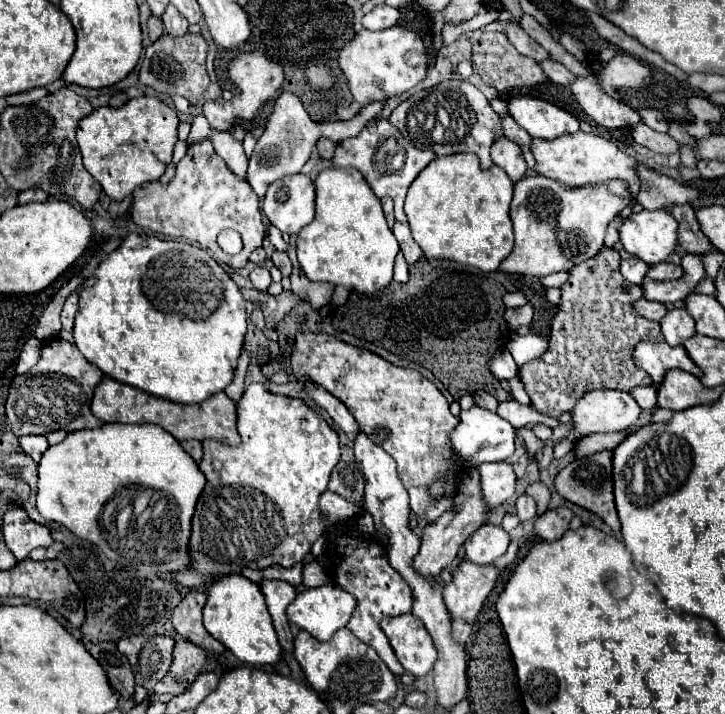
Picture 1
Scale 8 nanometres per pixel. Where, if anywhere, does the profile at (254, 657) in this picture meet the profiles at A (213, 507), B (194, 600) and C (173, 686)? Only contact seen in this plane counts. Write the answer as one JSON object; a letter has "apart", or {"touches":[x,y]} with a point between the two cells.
{"A":{"touches":[228,574]},"B":{"touches":[205,627]},"C":"apart"}

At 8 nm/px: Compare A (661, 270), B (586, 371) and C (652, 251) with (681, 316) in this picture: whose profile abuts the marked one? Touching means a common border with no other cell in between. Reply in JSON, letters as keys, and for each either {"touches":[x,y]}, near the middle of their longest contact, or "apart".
{"A":"apart","B":{"touches":[661,332]},"C":"apart"}

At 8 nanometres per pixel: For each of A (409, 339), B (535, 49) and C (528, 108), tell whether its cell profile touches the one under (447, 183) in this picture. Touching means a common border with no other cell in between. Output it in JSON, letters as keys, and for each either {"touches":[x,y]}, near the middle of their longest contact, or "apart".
{"A":{"touches":[475,267]},"B":"apart","C":"apart"}

